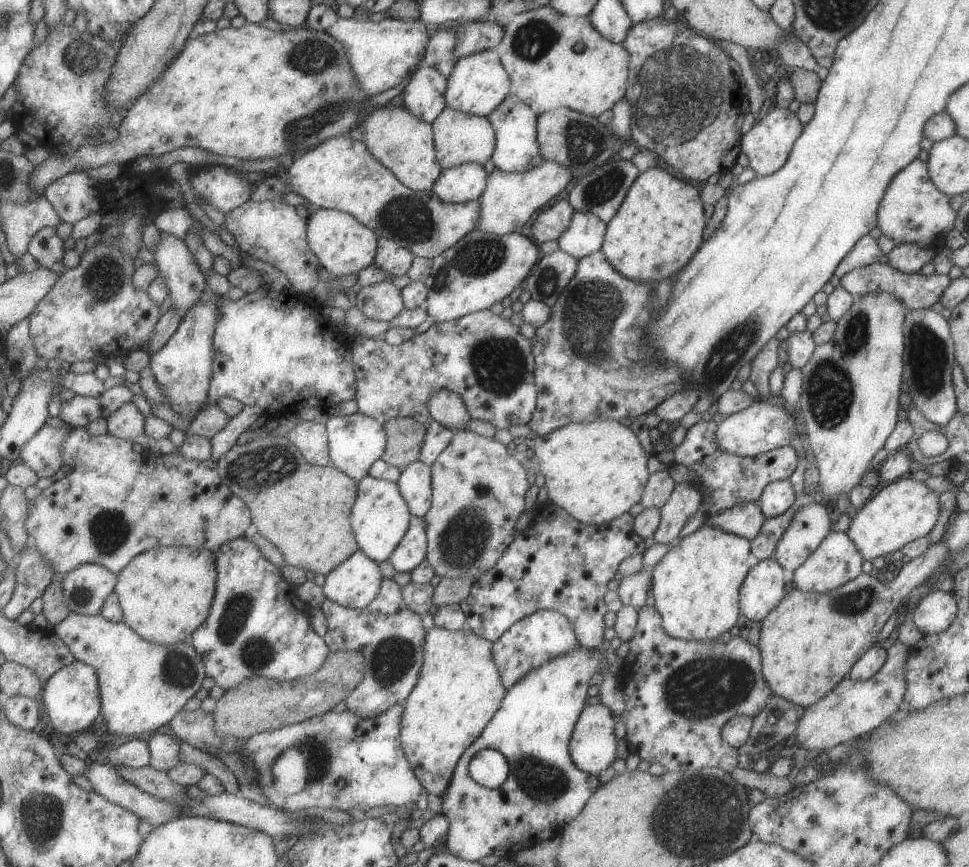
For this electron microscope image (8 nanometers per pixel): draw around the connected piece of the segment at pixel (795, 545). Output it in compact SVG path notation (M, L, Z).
M811 501L802 506L797 513L791 517L789 526L783 531L777 542L773 557L784 568L787 574L799 568L805 559L821 544L821 541L830 532L829 514L825 509L825 503L821 501Z

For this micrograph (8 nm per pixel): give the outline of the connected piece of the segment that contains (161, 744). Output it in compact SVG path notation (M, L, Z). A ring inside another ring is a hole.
M156 734L148 741L152 752L152 764L156 769L169 772L177 765L183 764L181 756L182 744L169 734Z

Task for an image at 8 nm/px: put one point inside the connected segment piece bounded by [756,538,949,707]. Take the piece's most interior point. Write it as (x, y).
(808, 641)

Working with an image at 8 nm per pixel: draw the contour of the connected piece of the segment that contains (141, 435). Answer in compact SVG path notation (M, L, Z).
M135 402L123 403L107 419L107 432L116 437L137 442L141 446L147 446L151 437L146 431L146 417L135 406Z

